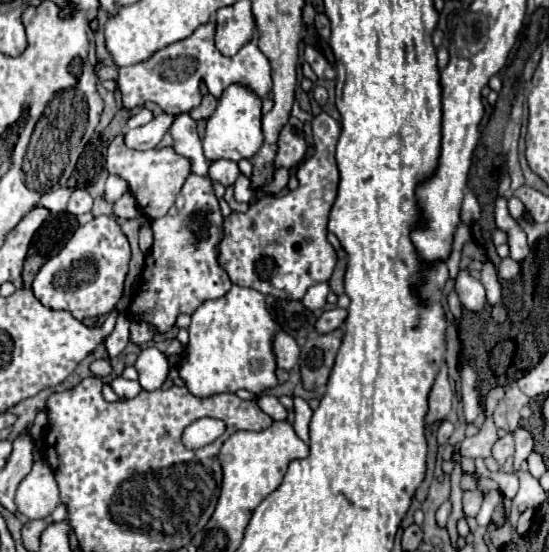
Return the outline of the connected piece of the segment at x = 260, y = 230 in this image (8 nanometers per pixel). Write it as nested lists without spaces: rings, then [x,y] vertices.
[[[326,112],[314,116],[314,154],[296,172],[300,186],[286,196],[262,194],[250,204],[248,212],[234,212],[224,220],[220,264],[234,284],[284,300],[302,300],[310,286],[330,280],[336,266],[336,250],[326,240],[326,226],[340,182],[334,158],[340,130],[340,122]]]

